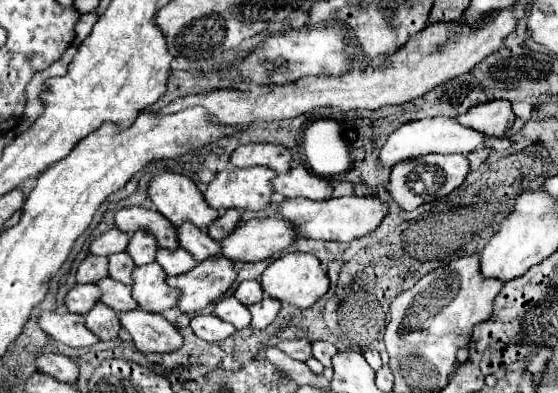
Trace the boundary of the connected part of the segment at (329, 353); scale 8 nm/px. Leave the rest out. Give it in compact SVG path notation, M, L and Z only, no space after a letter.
M313 342L313 356L325 366L331 368L331 358L337 354L337 348L331 342Z

